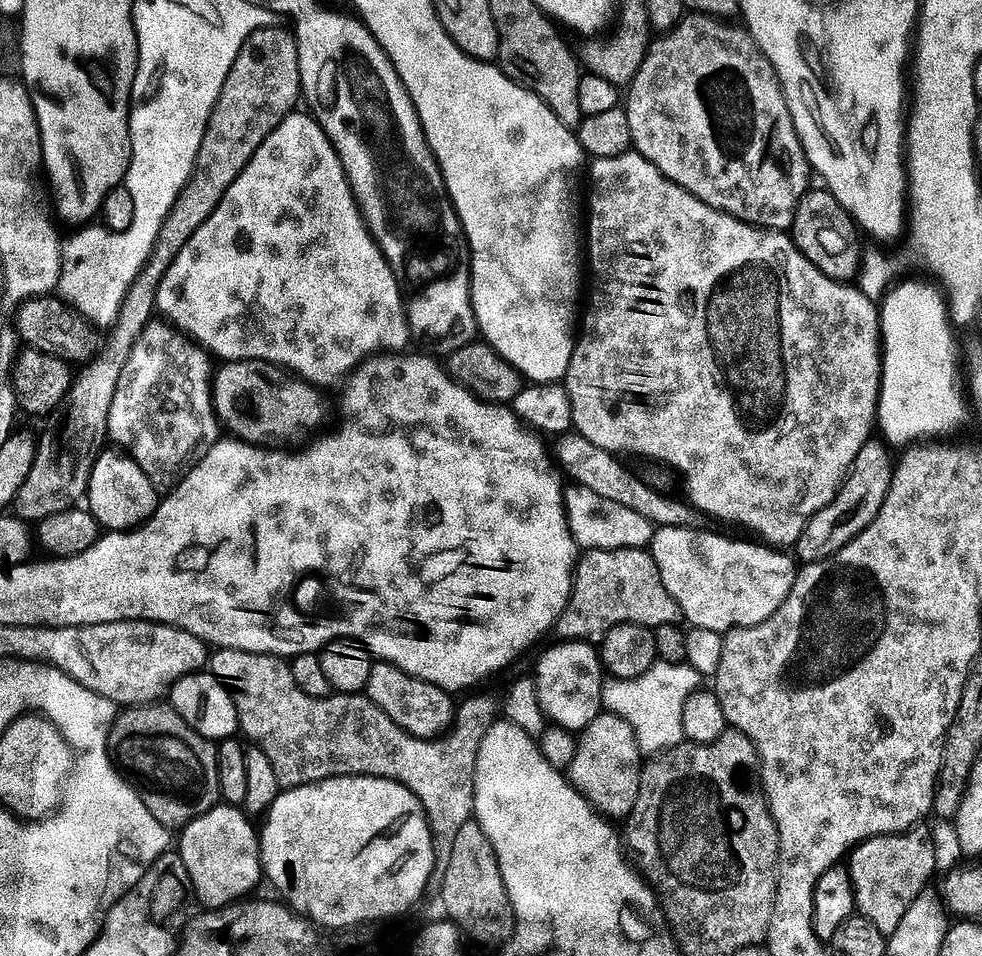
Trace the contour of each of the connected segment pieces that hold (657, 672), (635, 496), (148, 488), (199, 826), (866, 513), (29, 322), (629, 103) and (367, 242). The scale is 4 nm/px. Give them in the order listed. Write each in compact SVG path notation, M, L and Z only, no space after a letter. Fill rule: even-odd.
M657 661L642 678L609 679L604 686L603 707L618 718L626 718L626 722L634 726L636 741L643 755L657 756L685 741L682 711L689 698L699 691L700 683L702 677L693 667Z
M565 433L555 441L555 444L552 448L555 463L570 480L573 479L571 481L575 485L592 490L600 498L609 499L610 502L633 509L635 513L641 514L655 527L686 528L696 531L703 531L707 527L708 520L703 513L685 501L678 502L662 496L638 480L633 482L629 472L621 465L623 463L613 453L594 446L588 439L582 438L579 433Z
M120 450L111 451L101 451L95 457L88 483L86 508L100 523L101 529L108 532L134 532L147 524L158 511L162 492L131 456Z
M228 803L194 818L179 833L178 855L186 862L192 891L208 910L223 910L247 901L252 891L265 879L264 863L260 860L260 837L247 812Z
M876 438L862 446L834 502L830 502L830 506L813 516L812 521L805 526L802 538L794 546L795 555L801 561L804 559L805 565L817 564L819 560L830 558L835 552L845 548L851 540L858 538L858 534L862 534L862 530L866 530L870 522L878 518L888 497L894 475L894 462L888 458L883 447L885 448L885 445Z
M52 294L37 296L23 301L19 308L20 313L16 316L14 327L19 339L23 343L25 340L28 343L25 345L29 349L45 352L51 356L58 356L72 366L77 366L76 364L84 366L97 359L100 352L98 350L101 333L89 321L85 320L79 312L65 304L63 299Z
M692 12L685 15L676 28L663 33L656 38L658 40L653 39L649 43L641 69L626 88L626 111L630 118L632 146L642 158L649 160L670 182L682 186L682 190L694 194L694 198L706 202L714 210L725 212L728 216L733 216L735 220L752 224L756 228L783 232L791 229L794 214L798 210L801 198L810 190L811 184L808 183L814 180L814 173L812 167L808 165L806 150L798 138L798 130L794 126L794 118L790 114L790 106L786 102L774 66L766 58L766 54L762 54L762 50L754 42L747 27L741 26L739 23L737 23L738 25L732 23L736 22L729 22L718 16L706 16L702 12Z
M308 114L300 115L287 116L272 131L270 138L266 138L266 142L262 142L262 146L256 151L254 158L246 166L246 170L242 170L242 174L232 183L230 190L226 190L222 202L214 210L214 214L210 214L210 218L206 218L204 225L192 235L190 242L186 242L186 246L182 246L182 250L166 270L159 290L156 291L156 312L159 315L164 315L161 317L167 323L194 340L201 348L217 357L220 355L219 359L224 362L264 360L264 344L270 352L268 356L272 356L272 350L276 344L272 340L268 340L268 336L272 338L276 334L276 328L280 328L278 332L282 332L282 328L286 328L284 332L294 332L292 328L298 328L298 326L302 326L302 328L304 326L310 326L310 328L318 326L320 330L332 328L332 334L336 334L336 344L344 348L344 370L346 368L355 370L364 361L373 359L377 354L403 353L407 349L404 347L407 346L408 339L413 339L414 333L408 327L406 296L402 291L401 281L397 280L396 271L388 265L388 259L384 257L382 250L376 245L376 240L368 230L368 224L364 221L364 216L356 204L356 195L352 193L352 187L348 184L348 176L344 173L344 167L334 150L334 146L328 141L328 135L324 133L322 126L316 119ZM300 316L306 318L308 322L304 324L302 320L300 322L294 320ZM232 336L248 337L245 338L244 344L236 344L236 340Z

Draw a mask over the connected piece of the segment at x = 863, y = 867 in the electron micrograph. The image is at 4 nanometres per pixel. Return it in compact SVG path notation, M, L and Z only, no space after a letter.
M920 824L898 835L880 835L862 843L848 856L848 869L855 886L857 913L876 926L884 937L898 930L898 922L936 872L938 852L927 825Z

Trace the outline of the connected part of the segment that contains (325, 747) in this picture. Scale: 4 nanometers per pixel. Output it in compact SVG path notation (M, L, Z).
M222 648L213 651L210 656L210 671L212 675L221 680L230 690L230 694L234 698L234 706L238 706L238 722L240 723L240 732L248 735L252 739L251 743L255 747L262 750L262 754L266 754L266 758L270 758L271 764L274 766L274 774L278 774L278 782L281 789L297 788L298 786L306 786L307 784L321 784L324 780L330 778L338 778L339 776L377 776L378 778L386 778L398 782L402 786L406 786L418 798L418 802L422 802L422 806L428 815L428 821L432 827L432 837L434 838L434 850L436 851L436 866L442 870L450 862L450 854L454 854L454 841L458 839L458 833L462 831L462 826L466 826L473 819L475 806L475 767L478 766L478 752L482 747L482 740L485 738L487 731L501 715L502 708L496 705L496 700L492 696L472 696L469 695L465 704L461 703L456 710L456 723L452 725L450 731L443 738L438 740L420 740L416 736L411 736L406 730L402 730L402 726L398 726L392 721L383 710L373 701L369 700L364 694L334 694L330 698L323 700L322 698L310 698L310 694L306 694L298 686L298 682L294 682L294 674L292 673L292 665L287 659L279 656L259 656L253 652L243 652L242 650L230 650Z

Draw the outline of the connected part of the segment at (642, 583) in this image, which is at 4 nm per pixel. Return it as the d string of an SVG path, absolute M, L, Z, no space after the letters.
M594 548L583 553L576 566L576 582L572 586L572 597L568 609L556 623L554 632L561 641L580 641L598 646L614 630L614 626L637 624L655 630L658 626L680 624L680 607L673 601L673 596L666 590L661 572L651 553L642 548L623 548L622 550L602 550Z

